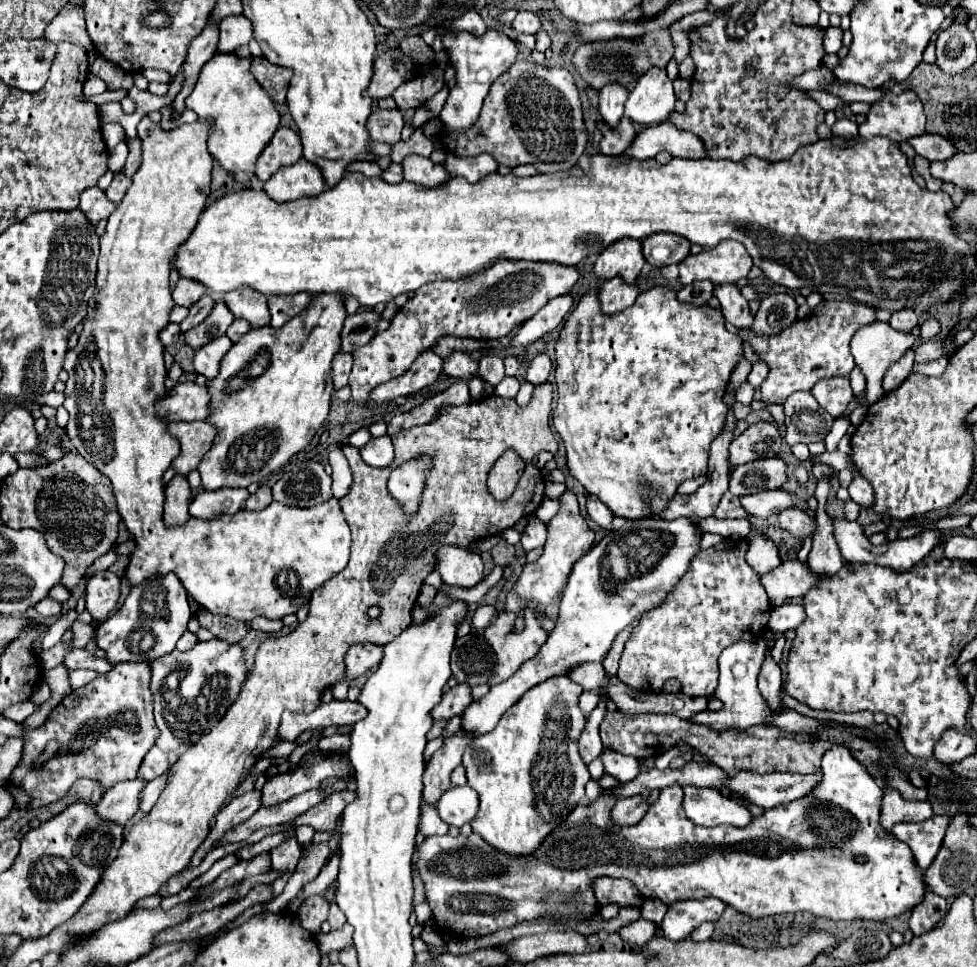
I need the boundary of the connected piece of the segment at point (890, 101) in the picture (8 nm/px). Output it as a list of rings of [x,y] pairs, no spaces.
[[[885,91],[885,99],[881,99],[881,103],[871,105],[867,121],[859,125],[861,137],[869,139],[881,135],[895,143],[907,141],[909,137],[923,133],[925,133],[923,103],[917,99],[913,91],[905,91],[901,95],[891,95],[889,91]]]

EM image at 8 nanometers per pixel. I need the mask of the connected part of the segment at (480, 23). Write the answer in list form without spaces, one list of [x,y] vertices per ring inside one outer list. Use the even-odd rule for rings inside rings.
[[[469,9],[469,11],[465,11],[461,17],[453,19],[449,27],[451,27],[453,33],[467,31],[467,33],[473,33],[473,35],[483,35],[483,33],[487,31],[485,21],[481,19],[481,15],[479,15],[475,9]]]

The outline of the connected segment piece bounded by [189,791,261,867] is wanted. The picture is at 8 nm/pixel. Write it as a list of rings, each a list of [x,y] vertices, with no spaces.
[[[249,791],[243,793],[241,797],[233,797],[233,801],[229,801],[215,817],[215,823],[211,827],[211,835],[203,841],[203,845],[195,851],[195,855],[191,857],[189,867],[199,867],[201,861],[205,859],[205,855],[213,849],[213,845],[217,843],[217,839],[221,839],[227,831],[231,831],[233,827],[237,827],[237,823],[247,821],[257,809],[259,809],[259,797],[261,791]]]

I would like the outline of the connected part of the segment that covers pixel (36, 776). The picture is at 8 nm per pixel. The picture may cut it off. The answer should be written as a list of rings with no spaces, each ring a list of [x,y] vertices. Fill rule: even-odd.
[[[119,663],[109,673],[95,677],[91,683],[87,683],[81,689],[75,689],[69,697],[65,697],[63,703],[59,703],[49,713],[47,721],[41,727],[25,735],[23,757],[11,773],[11,783],[29,795],[31,799],[29,809],[39,807],[39,805],[49,805],[49,803],[63,799],[67,791],[71,789],[71,785],[83,777],[101,783],[105,789],[111,789],[113,785],[121,781],[137,779],[141,761],[149,753],[149,749],[155,745],[155,739],[159,735],[155,727],[155,719],[153,719],[153,697],[149,691],[149,679],[151,679],[149,663]],[[49,741],[57,741],[59,751],[49,761],[45,761],[41,767],[33,767],[33,763],[45,751],[45,745]]]

